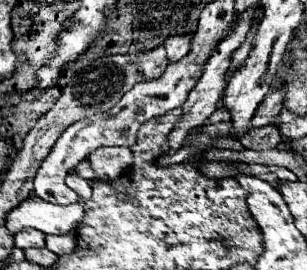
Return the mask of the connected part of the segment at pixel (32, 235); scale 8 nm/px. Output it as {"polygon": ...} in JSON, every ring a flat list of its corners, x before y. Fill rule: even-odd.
{"polygon":[[22,230,16,234,16,246,26,248,44,248,44,234,40,230]]}

